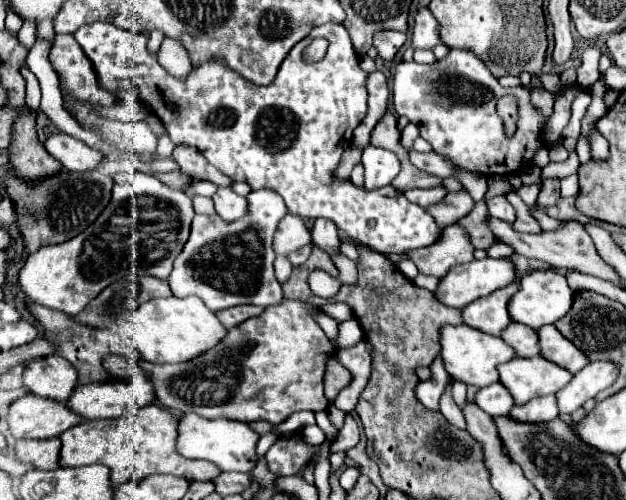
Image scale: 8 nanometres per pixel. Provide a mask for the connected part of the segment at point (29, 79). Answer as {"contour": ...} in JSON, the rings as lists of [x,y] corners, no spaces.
{"contour":[[[22,66],[20,72],[22,72],[24,80],[26,80],[26,106],[30,110],[38,110],[38,106],[40,106],[40,86],[38,86],[38,80],[26,66]]]}

